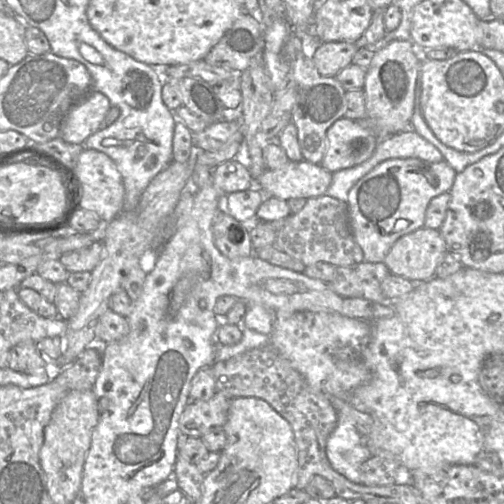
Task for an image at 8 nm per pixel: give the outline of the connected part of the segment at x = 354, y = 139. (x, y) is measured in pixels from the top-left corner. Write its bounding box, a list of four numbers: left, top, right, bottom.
[321,118,379,173]

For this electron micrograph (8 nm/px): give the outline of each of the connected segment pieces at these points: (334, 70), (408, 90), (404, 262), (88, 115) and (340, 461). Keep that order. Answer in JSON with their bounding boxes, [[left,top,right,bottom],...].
[[313,41,363,77],[363,40,420,136],[383,227,447,284],[59,90,111,144],[326,412,373,483]]

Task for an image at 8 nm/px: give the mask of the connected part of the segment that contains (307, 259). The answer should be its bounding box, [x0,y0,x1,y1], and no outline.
[274,194,364,267]

